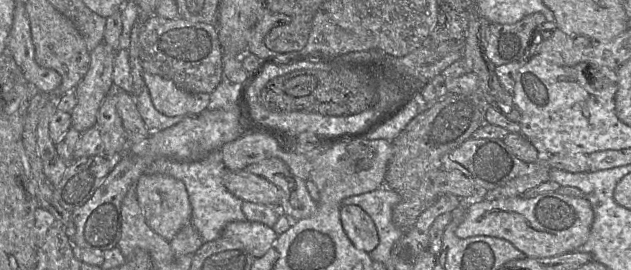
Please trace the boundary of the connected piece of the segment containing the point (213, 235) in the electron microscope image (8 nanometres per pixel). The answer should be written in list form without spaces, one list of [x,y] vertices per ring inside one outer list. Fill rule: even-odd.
[[[218,149],[204,159],[194,162],[160,158],[148,167],[146,173],[165,174],[183,182],[192,208],[191,223],[205,243],[220,238],[228,223],[247,221],[242,211],[243,201],[229,192],[223,183],[225,170],[228,169],[223,163],[221,150]]]

